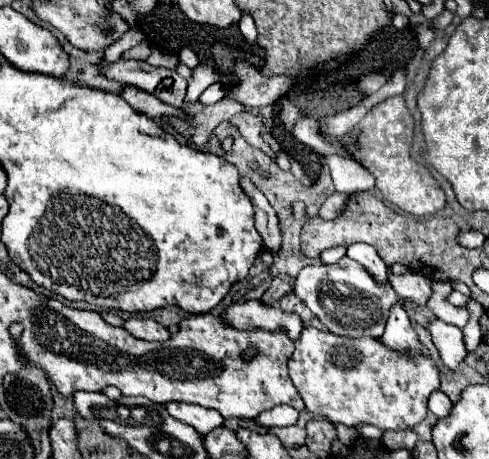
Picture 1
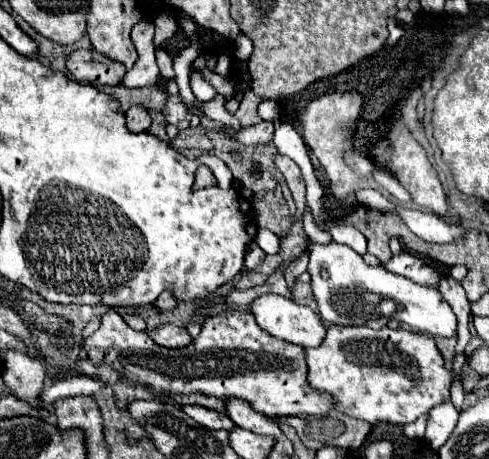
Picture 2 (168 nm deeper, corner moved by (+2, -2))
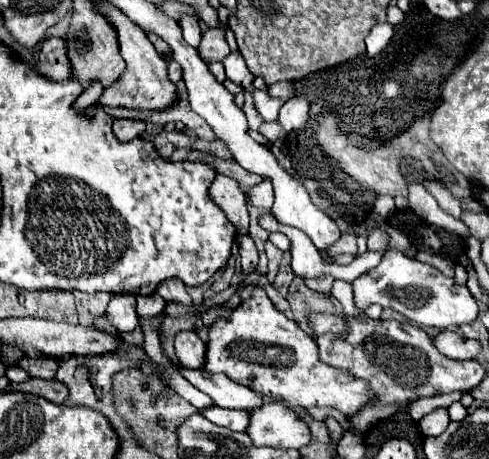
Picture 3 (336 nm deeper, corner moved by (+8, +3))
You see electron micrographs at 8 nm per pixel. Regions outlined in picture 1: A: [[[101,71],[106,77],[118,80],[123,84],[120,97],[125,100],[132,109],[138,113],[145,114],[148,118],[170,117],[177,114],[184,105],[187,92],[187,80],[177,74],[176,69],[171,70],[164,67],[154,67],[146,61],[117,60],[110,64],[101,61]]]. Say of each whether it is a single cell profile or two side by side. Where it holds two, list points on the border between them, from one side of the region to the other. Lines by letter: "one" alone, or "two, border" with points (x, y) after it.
A: two, border (123, 85), (129, 84), (140, 87), (171, 105), (176, 111)

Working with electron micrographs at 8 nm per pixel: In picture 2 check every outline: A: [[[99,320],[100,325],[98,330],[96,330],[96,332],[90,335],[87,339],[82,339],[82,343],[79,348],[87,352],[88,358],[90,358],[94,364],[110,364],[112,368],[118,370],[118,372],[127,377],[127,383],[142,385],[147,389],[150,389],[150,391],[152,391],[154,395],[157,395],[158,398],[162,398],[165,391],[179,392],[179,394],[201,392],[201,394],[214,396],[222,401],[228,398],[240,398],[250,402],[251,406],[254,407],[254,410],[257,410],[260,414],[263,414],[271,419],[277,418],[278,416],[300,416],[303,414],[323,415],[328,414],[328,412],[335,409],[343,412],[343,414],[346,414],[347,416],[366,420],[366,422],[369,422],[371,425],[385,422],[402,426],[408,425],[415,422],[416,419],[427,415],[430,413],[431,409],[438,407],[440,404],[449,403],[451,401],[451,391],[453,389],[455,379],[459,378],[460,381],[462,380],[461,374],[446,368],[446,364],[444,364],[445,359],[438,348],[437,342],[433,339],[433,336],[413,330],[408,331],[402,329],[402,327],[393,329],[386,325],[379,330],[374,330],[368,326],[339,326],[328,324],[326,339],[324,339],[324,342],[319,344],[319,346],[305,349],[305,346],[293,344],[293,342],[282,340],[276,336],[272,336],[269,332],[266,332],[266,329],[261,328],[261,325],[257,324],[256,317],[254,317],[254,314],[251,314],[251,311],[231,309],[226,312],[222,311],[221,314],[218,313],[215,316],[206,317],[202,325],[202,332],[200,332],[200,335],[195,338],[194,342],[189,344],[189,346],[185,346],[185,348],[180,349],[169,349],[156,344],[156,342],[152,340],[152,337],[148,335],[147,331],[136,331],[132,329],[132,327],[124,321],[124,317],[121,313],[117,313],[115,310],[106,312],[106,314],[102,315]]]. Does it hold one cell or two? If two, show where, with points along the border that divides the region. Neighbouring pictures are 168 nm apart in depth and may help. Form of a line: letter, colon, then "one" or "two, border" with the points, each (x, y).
A: two, border (305, 349), (308, 382), (334, 397), (333, 408)

